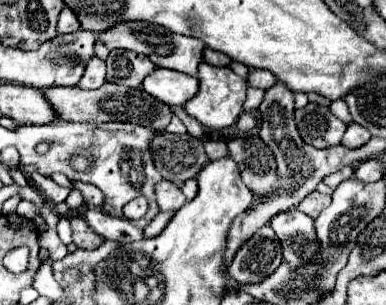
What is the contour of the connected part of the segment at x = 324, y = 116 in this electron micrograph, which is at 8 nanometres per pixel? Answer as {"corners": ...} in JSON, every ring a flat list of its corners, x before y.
{"corners":[[308,103,304,109,296,109,296,125,302,139,316,149,340,145,346,131,346,123,336,119,330,107,318,103]]}

